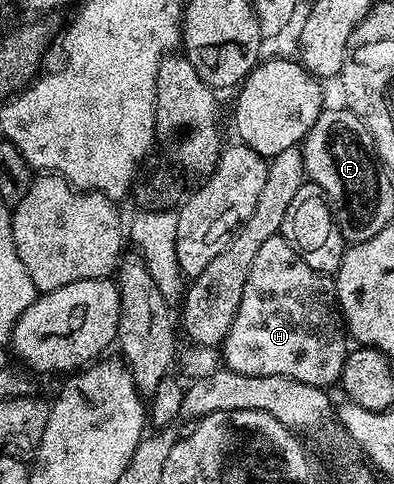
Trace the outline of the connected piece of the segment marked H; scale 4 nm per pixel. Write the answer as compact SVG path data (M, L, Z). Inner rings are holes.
M281 234L268 238L268 242L264 242L264 246L260 246L256 258L252 258L252 270L248 270L248 282L244 282L244 294L240 298L240 306L236 310L236 318L232 322L232 326L228 330L228 334L222 339L220 351L224 359L225 367L232 372L239 372L248 376L283 376L284 378L292 378L296 382L308 382L317 388L326 388L330 384L337 385L342 379L342 371L344 370L344 362L348 351L348 333L344 327L344 321L340 315L340 309L336 303L336 292L325 275L316 270L312 270L312 266L308 266L308 262L304 262L304 258L300 258L300 254L296 254L296 250L291 246Z

